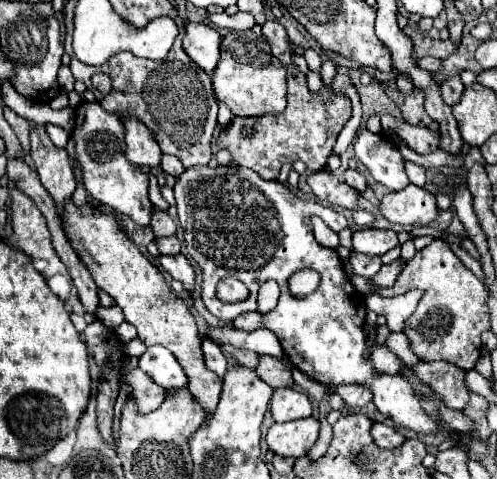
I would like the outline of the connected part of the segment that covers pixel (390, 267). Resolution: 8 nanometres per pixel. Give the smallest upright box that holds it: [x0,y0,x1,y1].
[369,258,403,288]

